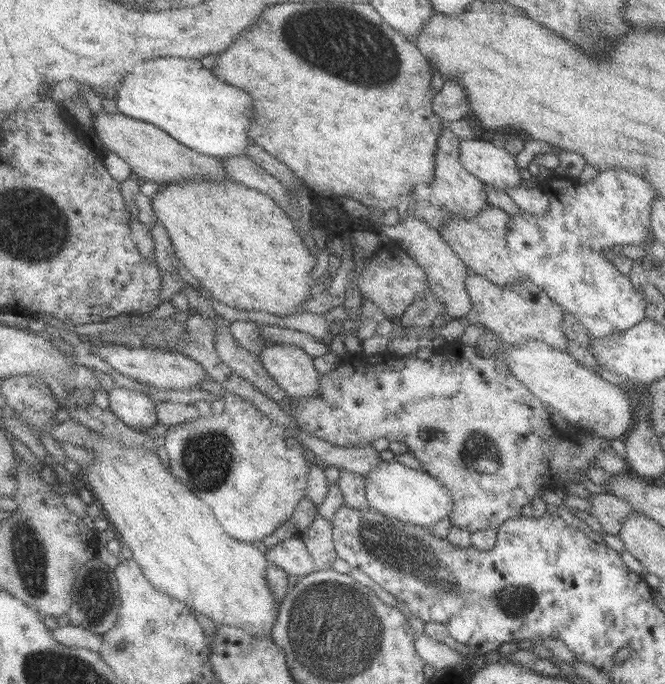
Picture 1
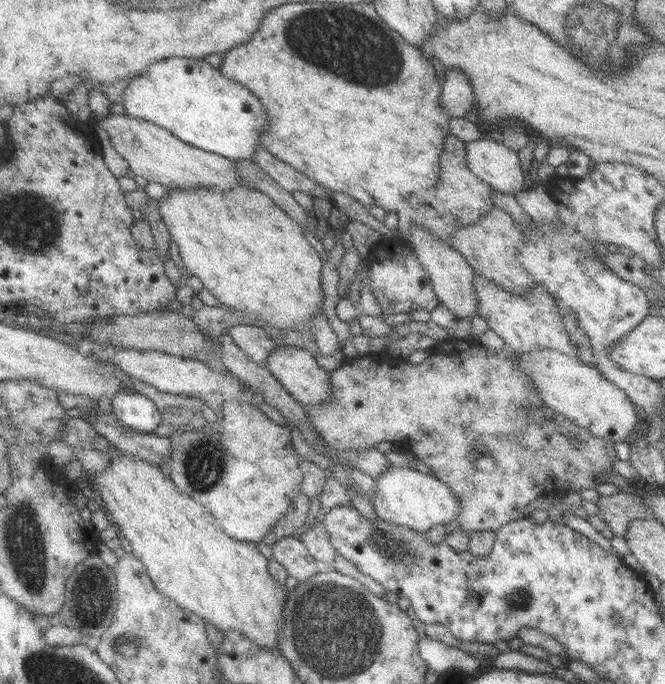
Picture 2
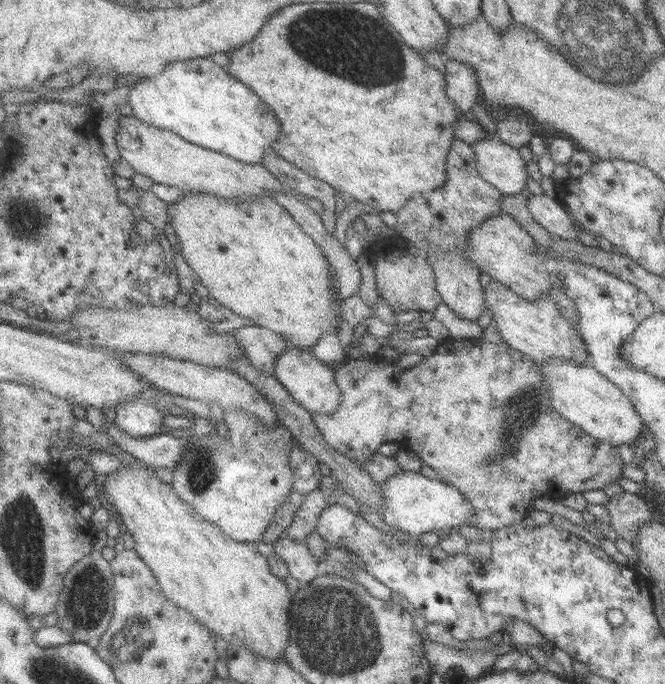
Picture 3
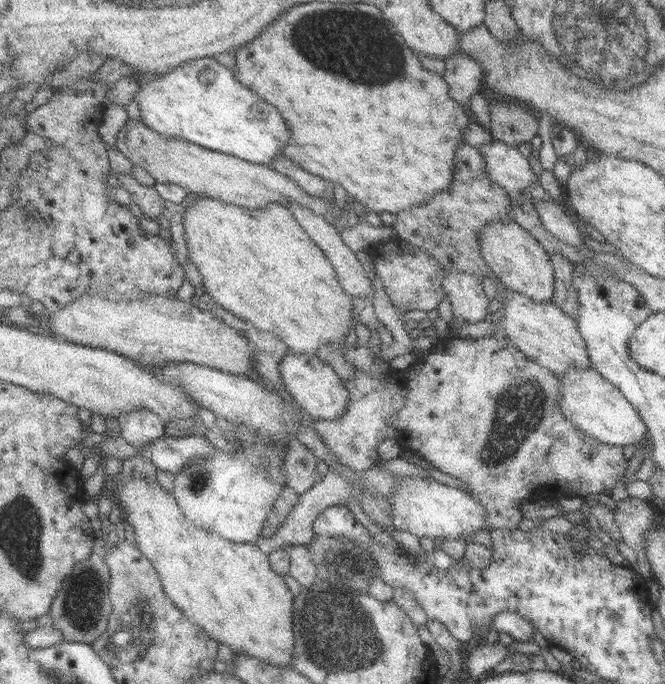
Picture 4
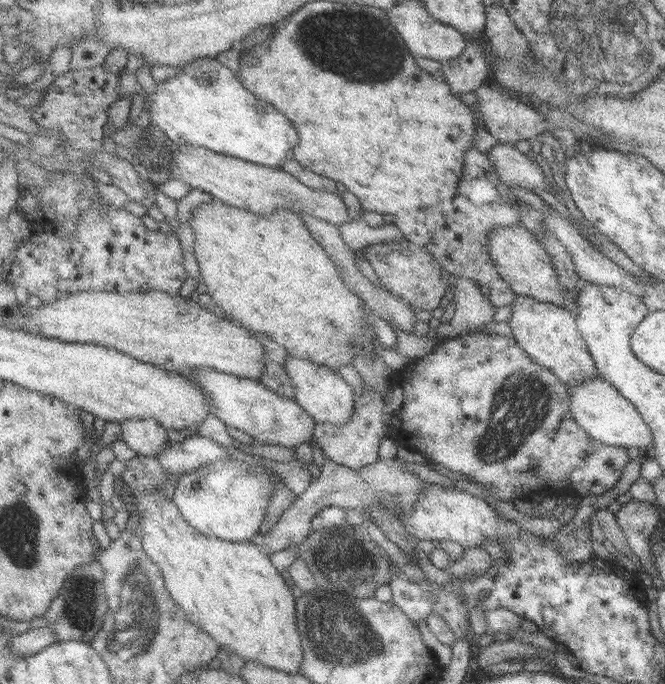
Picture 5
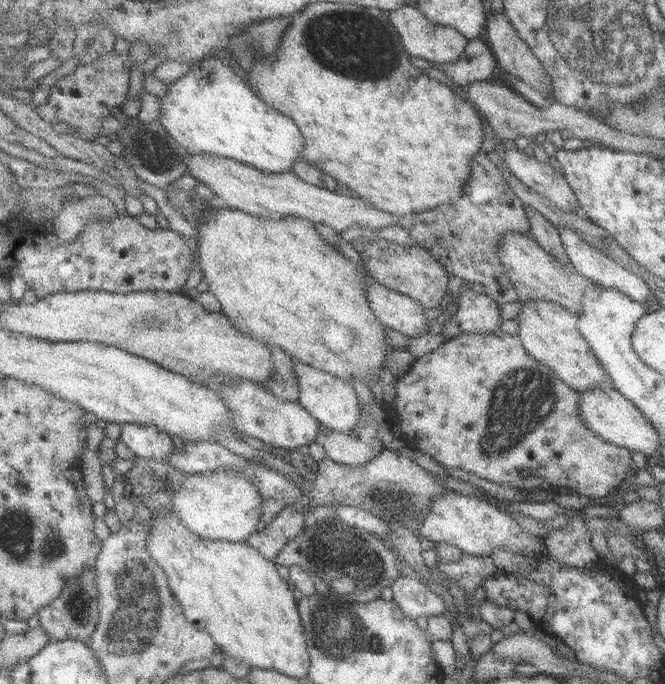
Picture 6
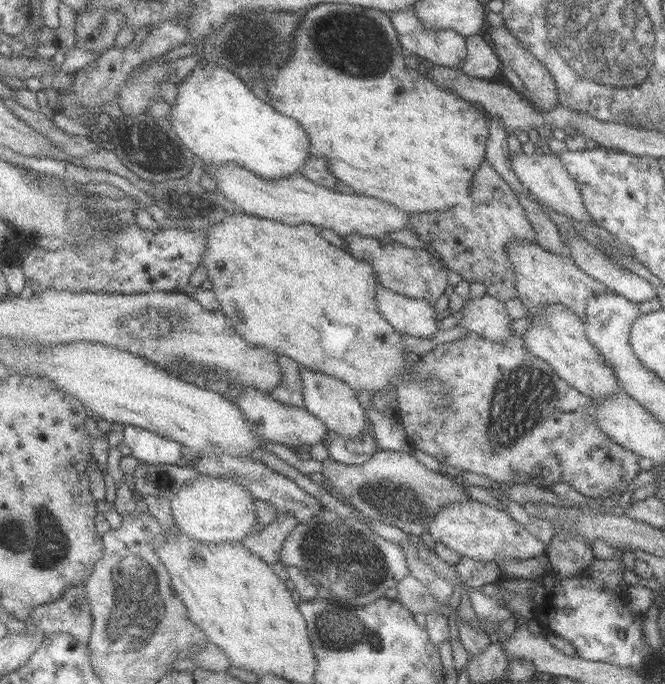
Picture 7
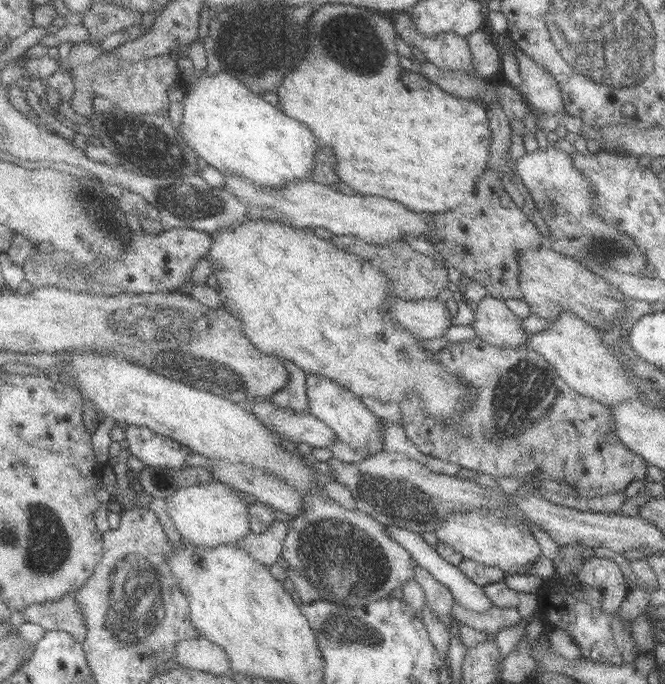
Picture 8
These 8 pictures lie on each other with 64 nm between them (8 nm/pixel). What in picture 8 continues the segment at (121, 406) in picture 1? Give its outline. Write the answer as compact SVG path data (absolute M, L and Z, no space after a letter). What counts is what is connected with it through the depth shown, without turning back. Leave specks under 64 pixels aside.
M129 425L127 441L134 456L153 467L188 467L188 453L194 452L175 438L158 434L149 426Z

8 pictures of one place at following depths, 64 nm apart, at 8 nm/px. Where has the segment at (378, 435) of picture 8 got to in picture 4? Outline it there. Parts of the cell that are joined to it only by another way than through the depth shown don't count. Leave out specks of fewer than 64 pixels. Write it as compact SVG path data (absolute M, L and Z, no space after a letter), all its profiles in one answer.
M294 354L286 356L281 367L287 390L290 391L299 405L313 414L316 420L336 420L340 418L350 404L350 391L340 373L329 363L312 354Z

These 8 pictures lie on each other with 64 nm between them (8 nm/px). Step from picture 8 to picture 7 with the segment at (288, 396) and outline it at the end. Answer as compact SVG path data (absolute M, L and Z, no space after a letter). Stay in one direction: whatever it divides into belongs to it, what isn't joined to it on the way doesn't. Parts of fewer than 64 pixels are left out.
M282 354L280 355L280 367L283 370L283 382L270 393L275 399L284 401L286 404L306 407L305 382L301 373L302 364Z

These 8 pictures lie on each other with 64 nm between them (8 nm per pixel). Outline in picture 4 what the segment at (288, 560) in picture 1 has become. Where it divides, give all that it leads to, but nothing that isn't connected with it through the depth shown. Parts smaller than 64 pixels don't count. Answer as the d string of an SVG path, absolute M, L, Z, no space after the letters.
M307 545L285 546L284 552L292 557L291 576L296 578L303 587L312 588L320 579L320 571Z

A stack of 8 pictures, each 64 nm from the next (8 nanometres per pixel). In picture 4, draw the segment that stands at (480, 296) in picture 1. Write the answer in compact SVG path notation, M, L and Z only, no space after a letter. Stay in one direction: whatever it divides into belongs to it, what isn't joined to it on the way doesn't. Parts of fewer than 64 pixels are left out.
M486 278L484 282L486 293L491 300L496 300L501 294L507 298L501 308L505 316L499 325L505 329L506 338L516 346L516 349L526 353L533 361L544 368L549 368L560 377L570 367L592 368L587 345L579 331L577 319L564 312L555 302L548 300L537 303L529 296L508 289L496 278Z

